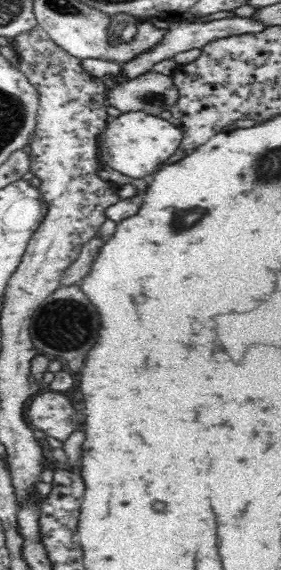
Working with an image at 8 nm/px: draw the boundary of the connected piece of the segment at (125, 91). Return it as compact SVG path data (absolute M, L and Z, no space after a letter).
M149 71L104 95L105 105L117 107L121 113L140 111L158 116L177 103L178 89L172 76Z

